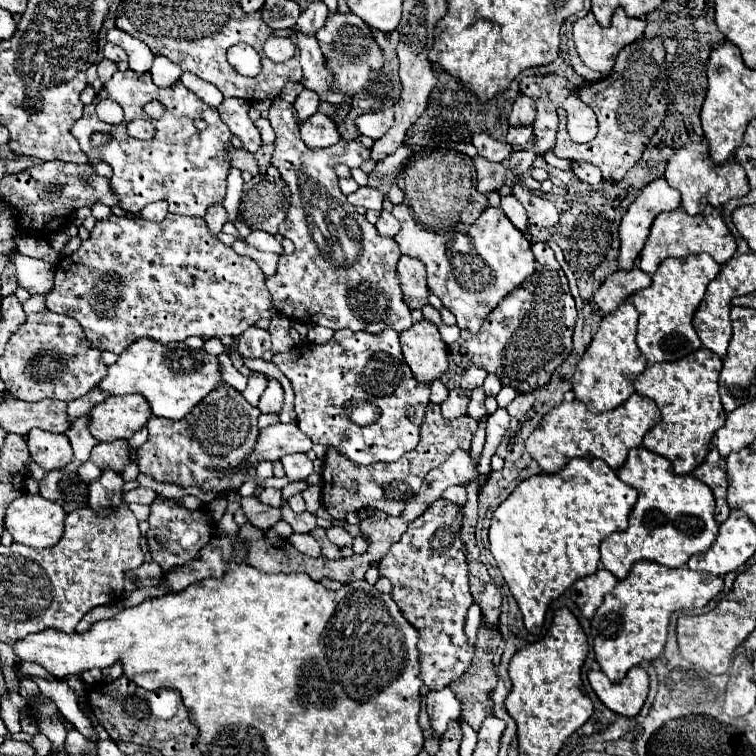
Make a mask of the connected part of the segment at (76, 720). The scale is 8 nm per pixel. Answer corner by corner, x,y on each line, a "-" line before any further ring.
15,664
13,666
13,672
15,672
15,676
19,678
19,680
25,680
25,678
29,678
29,680
33,680
39,688
41,688
41,694
45,694
45,696
49,696
55,704
57,704
57,708
59,708
59,712
83,734
83,736
87,736
87,738
93,738
93,740
99,740
97,738
97,734
95,734
95,730
93,730
93,726
91,726
91,722
87,720
87,716
79,710
79,704
77,704
77,696
75,696
75,692
67,686
67,682
63,680
63,682
49,682
49,680
45,680
45,678
39,678
39,676
29,676
29,674
23,674
21,670
19,670
19,664

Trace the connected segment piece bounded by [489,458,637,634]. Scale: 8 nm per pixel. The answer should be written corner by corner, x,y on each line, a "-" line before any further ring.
573,458
563,470
555,474
537,474
523,480
507,500
503,500
491,518
489,550
501,570
513,598
517,600
525,628
531,634
539,634
547,606
553,598
559,598
575,580
597,572
599,568
599,544
613,532
625,530
629,512
637,502
637,490
617,478
617,474
597,458

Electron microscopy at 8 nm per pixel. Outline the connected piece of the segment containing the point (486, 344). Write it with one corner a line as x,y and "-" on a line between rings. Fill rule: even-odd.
537,242
531,250
535,254
533,276
499,302
477,334
463,330
459,340
449,346
449,354
457,366
469,368
475,364
497,374
503,386
513,386
519,392
529,392
549,382
553,370
571,354
571,336
577,320
575,300
553,250
547,242

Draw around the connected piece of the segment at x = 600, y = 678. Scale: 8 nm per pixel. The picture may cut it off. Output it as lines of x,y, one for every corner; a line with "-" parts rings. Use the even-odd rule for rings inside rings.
641,666
631,668
619,682
611,682
603,672
589,672
589,684
599,700
621,716
637,716
649,692
649,676

